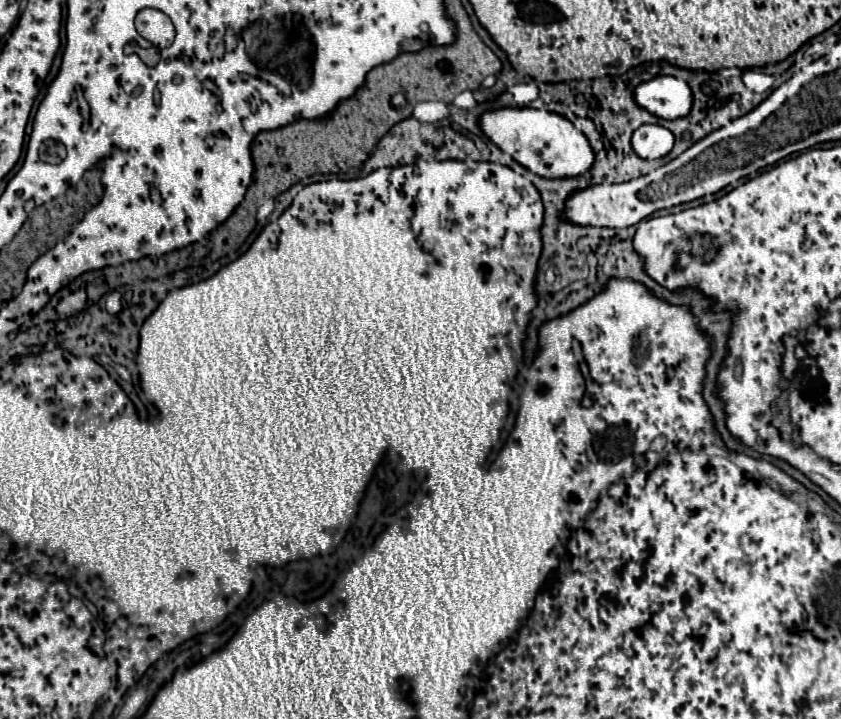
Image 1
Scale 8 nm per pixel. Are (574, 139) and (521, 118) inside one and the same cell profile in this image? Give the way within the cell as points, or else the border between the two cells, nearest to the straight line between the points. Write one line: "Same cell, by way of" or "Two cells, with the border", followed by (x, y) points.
Same cell, by way of (560, 141)

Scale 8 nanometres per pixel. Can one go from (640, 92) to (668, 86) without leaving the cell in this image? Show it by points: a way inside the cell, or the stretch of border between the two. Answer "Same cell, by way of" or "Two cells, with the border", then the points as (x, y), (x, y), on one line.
Same cell, by way of (654, 91)

